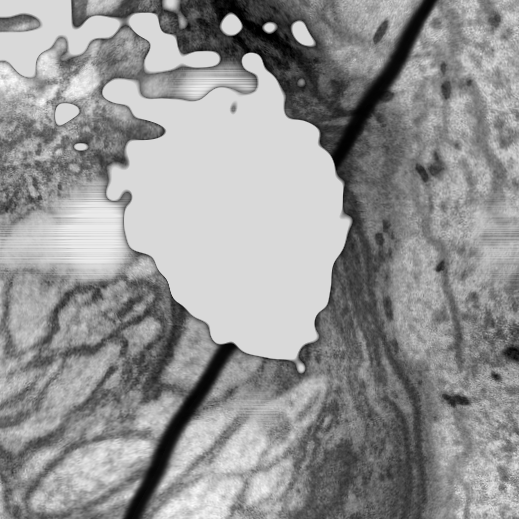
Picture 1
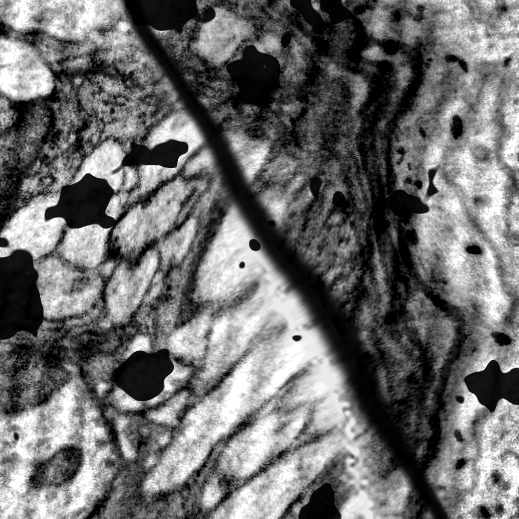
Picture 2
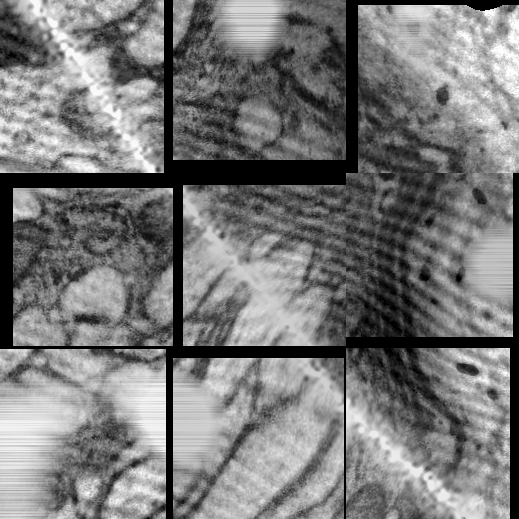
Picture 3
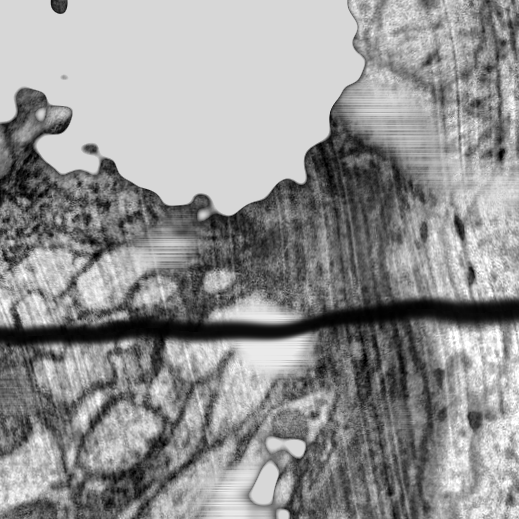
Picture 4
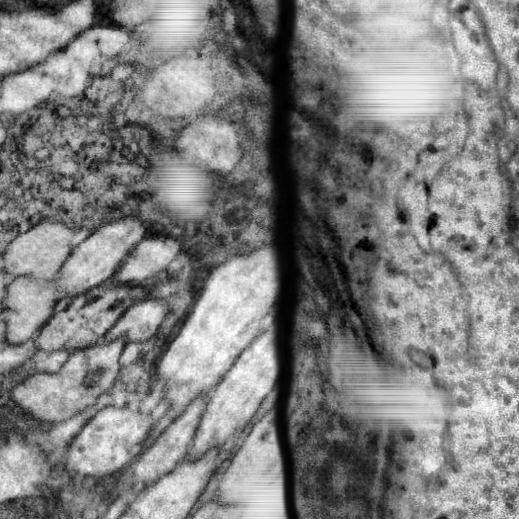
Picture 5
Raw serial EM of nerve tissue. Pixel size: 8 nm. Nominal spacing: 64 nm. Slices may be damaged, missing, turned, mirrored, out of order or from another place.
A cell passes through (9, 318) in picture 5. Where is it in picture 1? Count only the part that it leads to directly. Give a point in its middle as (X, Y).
(31, 304)

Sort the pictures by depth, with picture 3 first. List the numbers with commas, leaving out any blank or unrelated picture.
3, 2, 1, 4, 5

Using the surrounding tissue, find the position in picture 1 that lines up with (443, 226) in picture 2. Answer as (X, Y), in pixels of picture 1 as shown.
(421, 296)

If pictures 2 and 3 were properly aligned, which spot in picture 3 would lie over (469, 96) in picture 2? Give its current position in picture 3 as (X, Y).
(473, 182)

